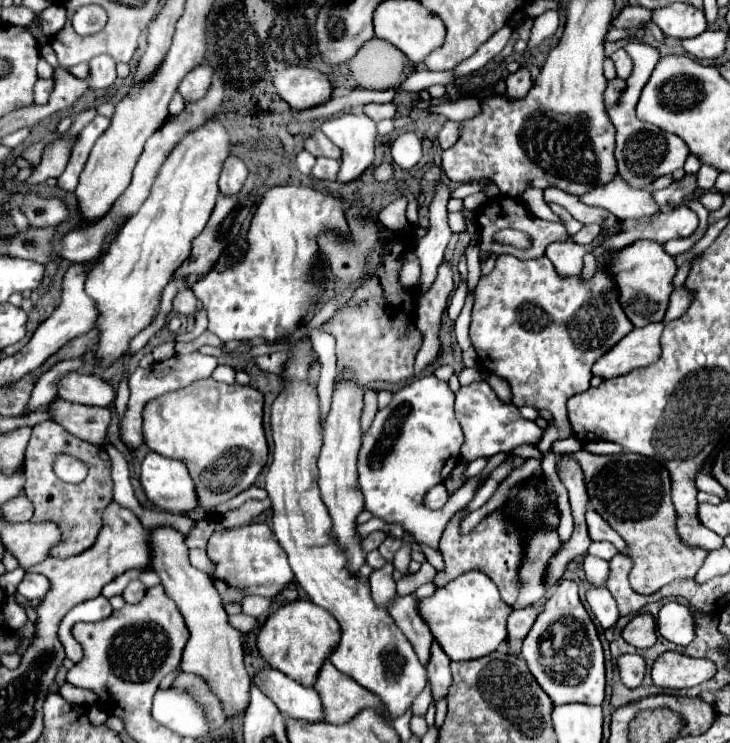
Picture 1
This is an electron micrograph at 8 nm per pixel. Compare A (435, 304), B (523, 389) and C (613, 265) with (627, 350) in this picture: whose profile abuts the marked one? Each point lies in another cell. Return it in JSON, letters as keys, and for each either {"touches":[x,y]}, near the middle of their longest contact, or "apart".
{"A":"apart","B":{"touches":[606,352]},"C":{"touches":[647,324]}}

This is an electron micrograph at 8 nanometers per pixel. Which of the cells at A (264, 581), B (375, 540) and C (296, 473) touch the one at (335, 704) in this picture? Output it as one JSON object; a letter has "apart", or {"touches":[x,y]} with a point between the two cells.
{"A":"apart","B":"apart","C":{"touches":[356,682]}}

